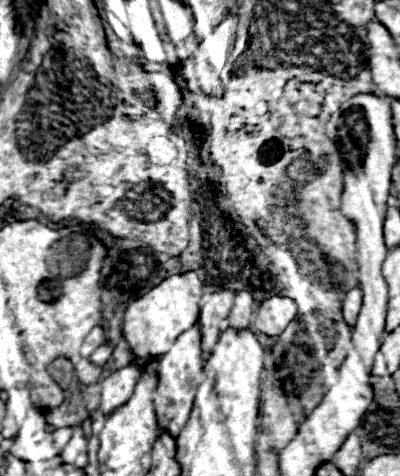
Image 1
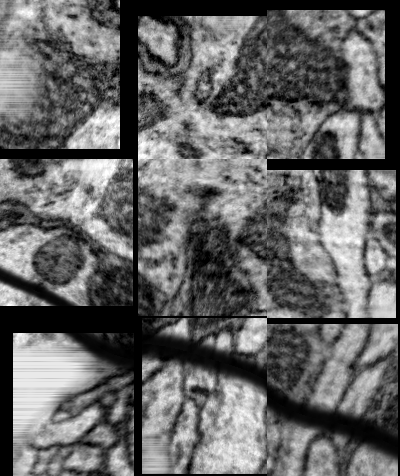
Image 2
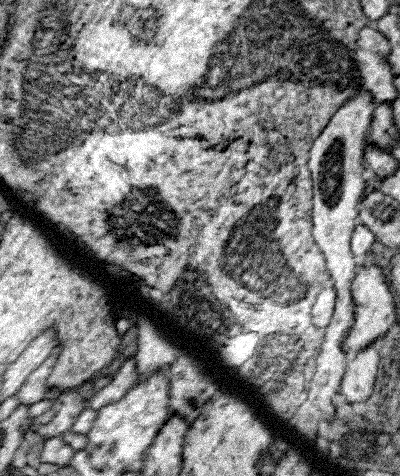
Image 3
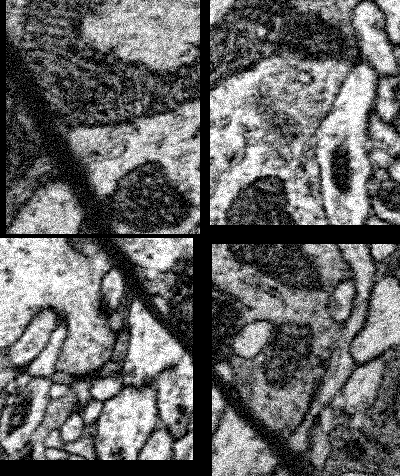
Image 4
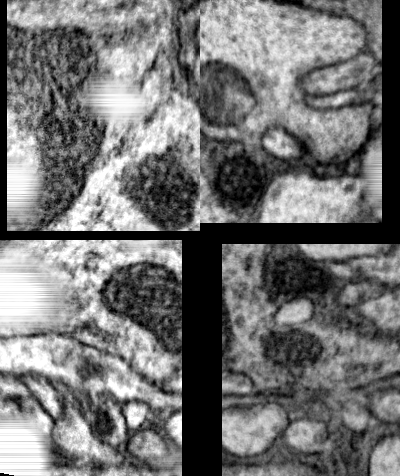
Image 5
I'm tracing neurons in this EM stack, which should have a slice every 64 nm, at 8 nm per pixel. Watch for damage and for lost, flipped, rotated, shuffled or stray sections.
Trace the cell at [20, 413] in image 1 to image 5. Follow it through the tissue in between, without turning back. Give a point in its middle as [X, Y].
[330, 80]

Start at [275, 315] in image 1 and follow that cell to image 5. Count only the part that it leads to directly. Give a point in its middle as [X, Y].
[295, 312]

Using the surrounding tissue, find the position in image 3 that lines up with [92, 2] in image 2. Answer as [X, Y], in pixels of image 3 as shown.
[90, 22]

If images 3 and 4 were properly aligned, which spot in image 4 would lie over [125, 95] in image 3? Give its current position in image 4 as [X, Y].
[123, 86]

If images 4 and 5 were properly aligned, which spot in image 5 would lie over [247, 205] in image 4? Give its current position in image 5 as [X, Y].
[133, 279]

